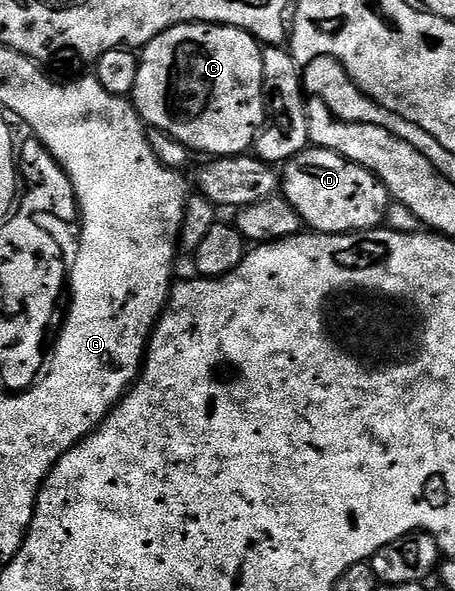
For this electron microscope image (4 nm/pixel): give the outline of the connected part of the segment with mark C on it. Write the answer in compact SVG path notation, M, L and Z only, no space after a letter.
M178 24L169 30L165 30L157 38L144 44L139 56L139 69L137 70L137 82L133 93L133 103L139 117L144 125L151 128L159 128L165 134L169 134L177 142L181 142L192 153L208 152L206 155L211 158L220 156L242 156L254 145L256 138L261 134L259 128L268 119L269 113L263 95L263 48L258 40L245 30L240 28L229 28L226 24Z

